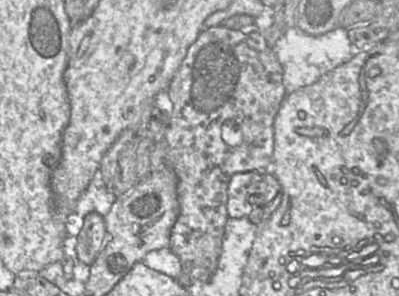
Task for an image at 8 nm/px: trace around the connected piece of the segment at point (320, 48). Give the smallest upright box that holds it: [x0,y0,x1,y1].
[274,26,363,95]

